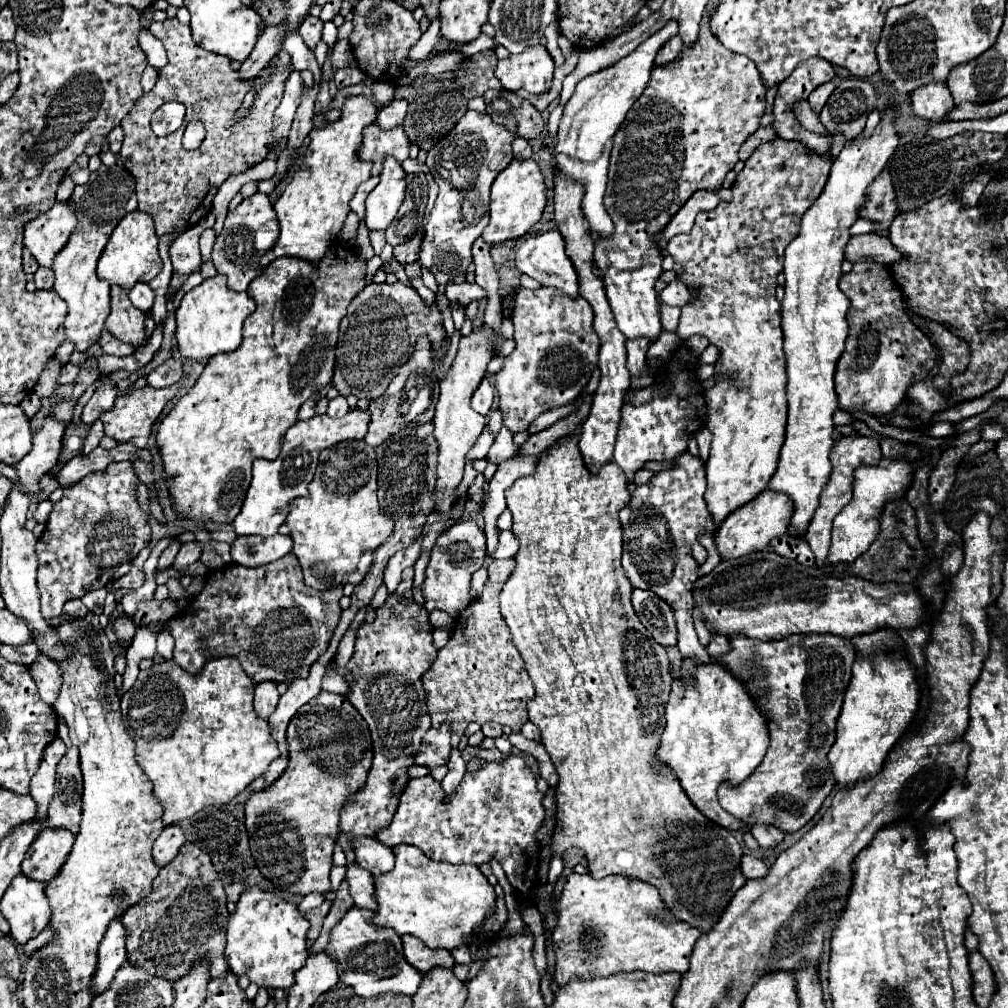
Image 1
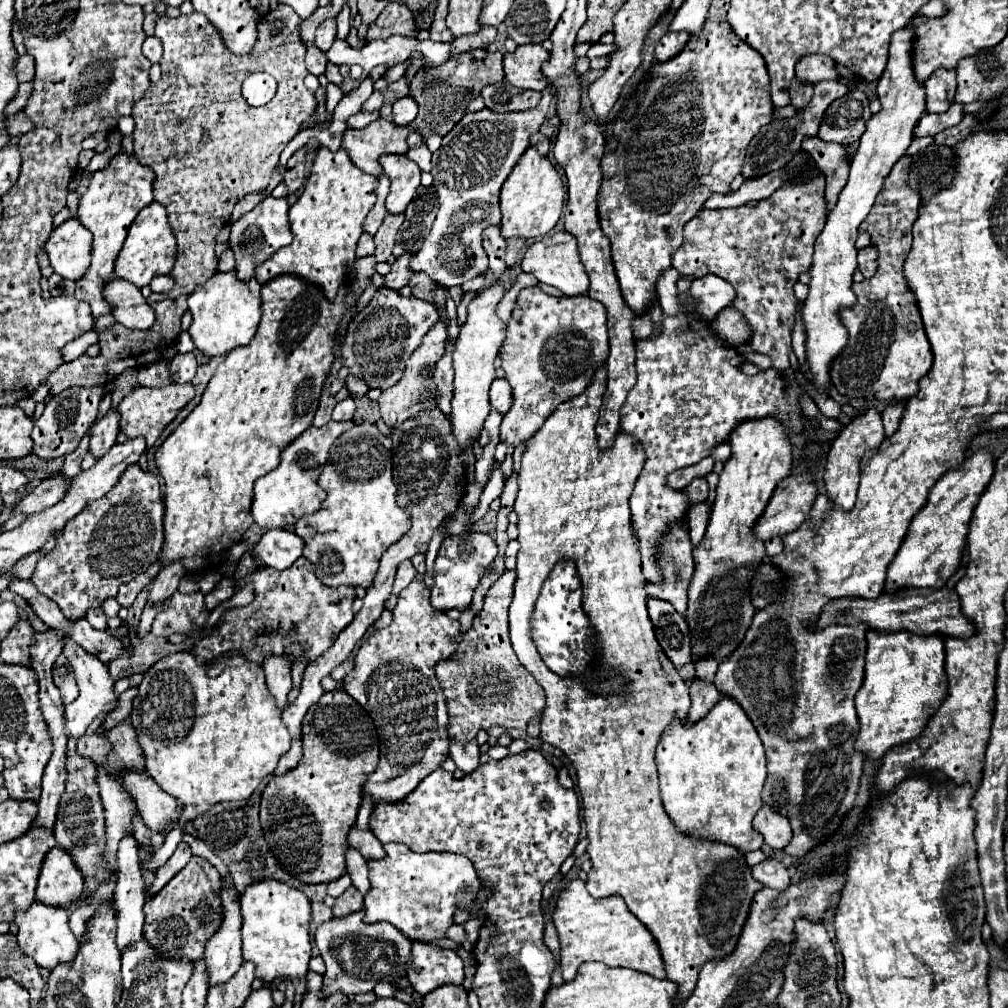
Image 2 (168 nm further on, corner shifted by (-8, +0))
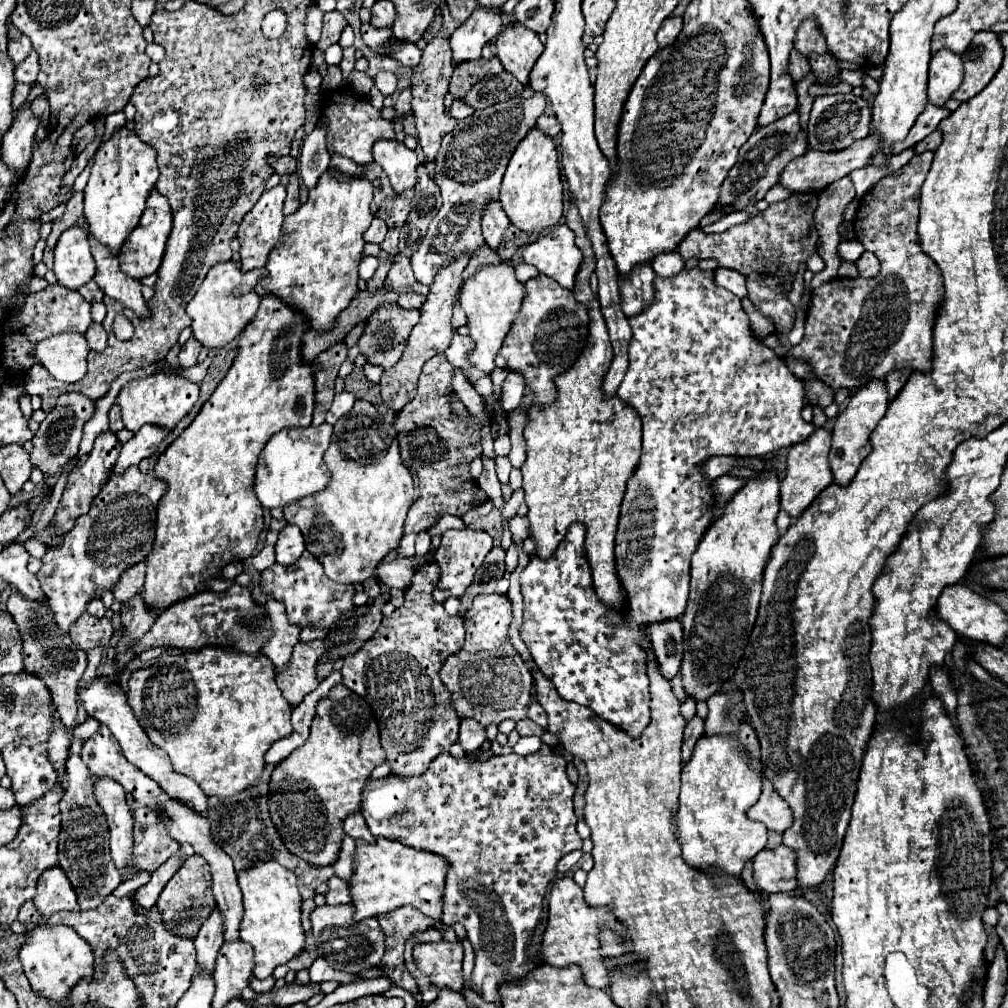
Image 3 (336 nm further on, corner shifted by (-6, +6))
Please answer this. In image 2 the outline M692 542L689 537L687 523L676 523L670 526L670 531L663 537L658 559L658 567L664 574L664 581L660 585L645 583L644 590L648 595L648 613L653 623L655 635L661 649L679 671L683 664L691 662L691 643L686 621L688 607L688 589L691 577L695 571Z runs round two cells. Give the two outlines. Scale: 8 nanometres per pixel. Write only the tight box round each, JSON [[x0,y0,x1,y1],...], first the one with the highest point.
[[644,523,695,617],[647,597,692,671]]

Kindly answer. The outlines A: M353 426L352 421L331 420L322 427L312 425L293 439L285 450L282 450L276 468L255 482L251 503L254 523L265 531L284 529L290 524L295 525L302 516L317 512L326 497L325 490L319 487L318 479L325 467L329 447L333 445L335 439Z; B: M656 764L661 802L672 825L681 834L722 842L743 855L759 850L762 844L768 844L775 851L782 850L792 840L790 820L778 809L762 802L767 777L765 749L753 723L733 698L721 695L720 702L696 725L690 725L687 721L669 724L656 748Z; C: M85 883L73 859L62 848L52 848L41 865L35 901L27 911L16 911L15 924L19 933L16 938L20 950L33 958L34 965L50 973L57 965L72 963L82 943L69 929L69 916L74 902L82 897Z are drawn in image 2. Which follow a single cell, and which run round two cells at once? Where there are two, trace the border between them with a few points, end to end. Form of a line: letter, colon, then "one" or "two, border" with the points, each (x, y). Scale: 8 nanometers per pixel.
A: one
B: two, border (763, 802), (752, 817), (751, 825), (762, 837), (764, 843)
C: two, border (35, 901), (52, 906), (68, 909)

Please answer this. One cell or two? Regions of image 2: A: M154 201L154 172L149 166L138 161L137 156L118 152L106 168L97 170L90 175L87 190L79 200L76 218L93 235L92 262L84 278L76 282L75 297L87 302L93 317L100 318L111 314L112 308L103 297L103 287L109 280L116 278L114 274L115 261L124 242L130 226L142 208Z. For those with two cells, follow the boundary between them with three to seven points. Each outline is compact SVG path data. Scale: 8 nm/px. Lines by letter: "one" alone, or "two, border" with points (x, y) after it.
A: one

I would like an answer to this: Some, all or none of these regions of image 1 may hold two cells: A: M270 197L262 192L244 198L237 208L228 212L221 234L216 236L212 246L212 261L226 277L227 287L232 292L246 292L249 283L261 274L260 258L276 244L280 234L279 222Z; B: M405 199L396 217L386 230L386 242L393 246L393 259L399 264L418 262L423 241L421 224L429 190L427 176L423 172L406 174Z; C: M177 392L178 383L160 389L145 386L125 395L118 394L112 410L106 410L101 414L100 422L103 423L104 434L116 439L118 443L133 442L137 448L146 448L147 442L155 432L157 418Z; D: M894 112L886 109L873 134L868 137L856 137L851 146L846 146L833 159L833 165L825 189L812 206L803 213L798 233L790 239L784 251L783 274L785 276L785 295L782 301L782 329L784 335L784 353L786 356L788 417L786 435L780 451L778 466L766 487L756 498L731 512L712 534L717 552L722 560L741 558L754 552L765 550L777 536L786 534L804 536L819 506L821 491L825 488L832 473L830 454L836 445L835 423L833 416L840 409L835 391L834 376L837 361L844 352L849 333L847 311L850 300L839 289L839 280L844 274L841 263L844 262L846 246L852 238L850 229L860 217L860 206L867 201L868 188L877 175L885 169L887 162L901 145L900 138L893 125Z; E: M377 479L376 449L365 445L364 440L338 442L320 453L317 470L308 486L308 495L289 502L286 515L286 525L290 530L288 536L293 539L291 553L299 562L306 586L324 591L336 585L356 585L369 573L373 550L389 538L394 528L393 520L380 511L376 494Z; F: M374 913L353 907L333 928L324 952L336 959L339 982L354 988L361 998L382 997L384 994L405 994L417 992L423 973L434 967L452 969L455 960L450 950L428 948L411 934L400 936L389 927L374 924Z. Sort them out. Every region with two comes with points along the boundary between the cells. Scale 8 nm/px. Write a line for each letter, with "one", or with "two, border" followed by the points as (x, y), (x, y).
A: one
B: two, border (422, 232), (416, 232), (407, 240), (398, 243), (394, 247)
C: one
D: two, border (766, 489), (784, 493), (789, 498), (790, 512), (789, 520), (785, 527), (786, 531)
E: one
F: two, border (402, 936), (401, 944), (405, 959), (422, 973)

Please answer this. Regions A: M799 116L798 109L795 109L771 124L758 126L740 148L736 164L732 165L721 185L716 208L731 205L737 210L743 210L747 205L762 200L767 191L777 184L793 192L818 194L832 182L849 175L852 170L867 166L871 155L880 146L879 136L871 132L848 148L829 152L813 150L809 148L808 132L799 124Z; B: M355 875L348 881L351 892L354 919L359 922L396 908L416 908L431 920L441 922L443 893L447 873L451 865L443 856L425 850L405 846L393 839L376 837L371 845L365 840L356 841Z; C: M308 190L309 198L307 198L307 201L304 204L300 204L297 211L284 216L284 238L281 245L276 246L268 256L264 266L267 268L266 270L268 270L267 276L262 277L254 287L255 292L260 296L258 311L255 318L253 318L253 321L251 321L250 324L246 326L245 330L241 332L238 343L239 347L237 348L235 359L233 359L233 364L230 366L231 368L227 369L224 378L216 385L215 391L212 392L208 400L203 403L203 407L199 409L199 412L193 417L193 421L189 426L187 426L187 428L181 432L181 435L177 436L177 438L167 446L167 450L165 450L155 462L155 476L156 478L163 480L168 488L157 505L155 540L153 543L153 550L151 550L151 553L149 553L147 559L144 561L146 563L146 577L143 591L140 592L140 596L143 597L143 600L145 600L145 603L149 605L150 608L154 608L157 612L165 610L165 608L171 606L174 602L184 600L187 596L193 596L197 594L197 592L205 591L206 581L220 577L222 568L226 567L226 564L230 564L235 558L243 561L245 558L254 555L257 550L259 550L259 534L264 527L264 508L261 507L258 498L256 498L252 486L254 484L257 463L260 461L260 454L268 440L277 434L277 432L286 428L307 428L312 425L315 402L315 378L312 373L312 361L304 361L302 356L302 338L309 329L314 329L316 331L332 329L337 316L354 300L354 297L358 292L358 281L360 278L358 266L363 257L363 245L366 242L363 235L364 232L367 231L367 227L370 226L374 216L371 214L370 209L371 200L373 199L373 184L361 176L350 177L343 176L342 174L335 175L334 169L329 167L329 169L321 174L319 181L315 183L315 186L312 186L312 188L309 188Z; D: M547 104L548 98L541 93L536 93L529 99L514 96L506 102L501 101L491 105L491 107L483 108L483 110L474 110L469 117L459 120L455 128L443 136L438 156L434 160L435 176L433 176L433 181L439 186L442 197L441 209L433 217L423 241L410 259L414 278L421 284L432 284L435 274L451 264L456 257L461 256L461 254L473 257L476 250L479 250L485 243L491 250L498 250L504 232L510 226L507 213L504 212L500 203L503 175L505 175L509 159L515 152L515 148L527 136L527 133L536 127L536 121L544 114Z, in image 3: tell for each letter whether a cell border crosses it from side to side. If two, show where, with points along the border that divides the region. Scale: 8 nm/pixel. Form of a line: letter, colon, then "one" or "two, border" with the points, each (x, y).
A: two, border (808, 147), (784, 167), (780, 172), (777, 180), (778, 183)
B: one
C: two, border (260, 297), (264, 294), (277, 295), (290, 305), (298, 308), (309, 320), (310, 328)
D: two, border (499, 201), (492, 200), (482, 211), (480, 226), (485, 242)

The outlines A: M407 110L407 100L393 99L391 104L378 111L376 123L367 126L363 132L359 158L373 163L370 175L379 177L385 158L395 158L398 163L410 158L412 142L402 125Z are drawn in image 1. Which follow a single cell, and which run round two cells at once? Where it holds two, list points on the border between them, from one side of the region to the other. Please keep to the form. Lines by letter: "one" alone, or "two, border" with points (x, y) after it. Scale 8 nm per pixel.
A: two, border (376, 122), (381, 128), (385, 129), (401, 125)

